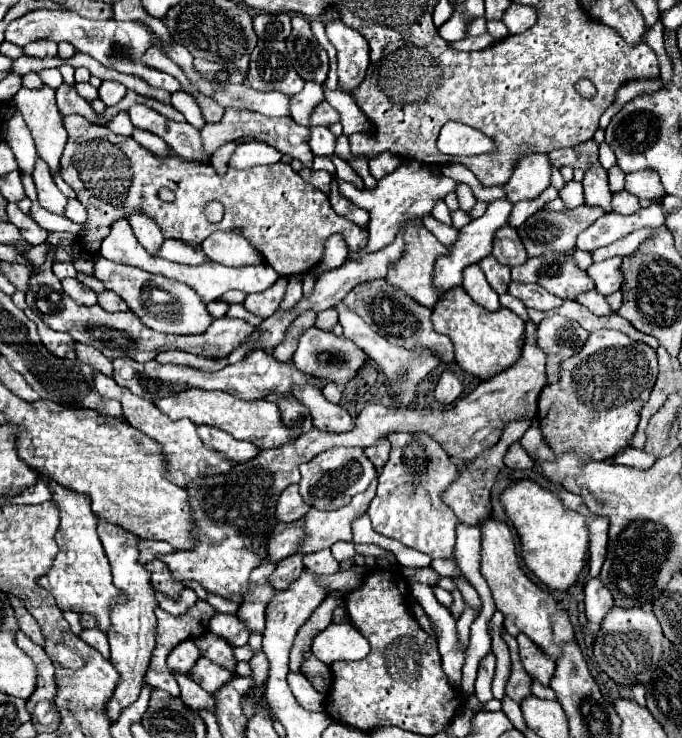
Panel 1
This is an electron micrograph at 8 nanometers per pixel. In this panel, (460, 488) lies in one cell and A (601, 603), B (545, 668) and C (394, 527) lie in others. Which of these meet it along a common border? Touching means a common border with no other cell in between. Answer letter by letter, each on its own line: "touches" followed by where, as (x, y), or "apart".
A: apart
B: apart
C: touches (447, 503)

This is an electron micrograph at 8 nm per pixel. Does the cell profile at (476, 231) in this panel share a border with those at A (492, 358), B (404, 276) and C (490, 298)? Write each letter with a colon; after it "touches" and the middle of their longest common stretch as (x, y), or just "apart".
A: touches (450, 288)
B: touches (433, 269)
C: touches (464, 268)

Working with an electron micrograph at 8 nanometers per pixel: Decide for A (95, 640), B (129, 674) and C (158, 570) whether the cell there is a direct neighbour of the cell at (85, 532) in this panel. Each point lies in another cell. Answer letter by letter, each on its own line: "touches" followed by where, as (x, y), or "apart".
A: touches (101, 629)
B: touches (111, 575)
C: apart

